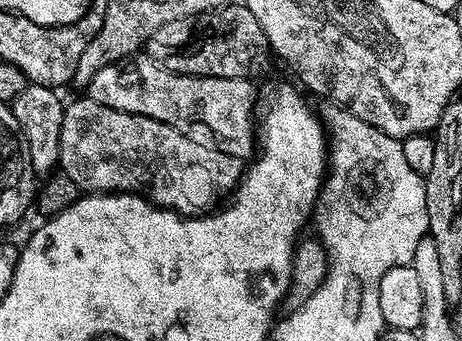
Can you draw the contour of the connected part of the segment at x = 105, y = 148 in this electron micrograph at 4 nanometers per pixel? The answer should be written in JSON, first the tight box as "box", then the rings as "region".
{"box":[59,95,242,217],"region":[[[86,95],[65,104],[59,168],[70,175],[70,179],[74,179],[85,194],[137,193],[152,204],[181,213],[183,217],[198,217],[213,212],[218,203],[235,190],[242,176],[241,158],[201,147],[199,143],[194,143],[194,139],[186,139],[182,131],[174,131],[174,127],[158,119],[134,115],[130,111],[114,111],[114,107],[102,107],[102,103],[94,103],[94,99]]]}

